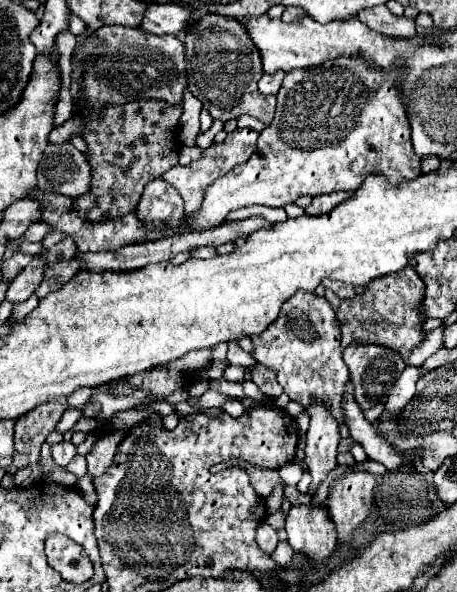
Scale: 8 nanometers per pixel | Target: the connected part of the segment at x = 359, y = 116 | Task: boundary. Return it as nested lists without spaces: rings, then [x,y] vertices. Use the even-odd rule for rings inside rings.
[[[339,58],[319,64],[317,68],[289,72],[277,94],[275,118],[259,134],[255,154],[247,164],[233,168],[225,176],[217,178],[213,186],[209,186],[201,210],[185,218],[181,232],[219,226],[231,210],[243,206],[263,204],[283,208],[293,204],[299,196],[321,196],[339,190],[357,190],[369,174],[385,176],[393,186],[401,184],[403,180],[421,176],[421,156],[417,156],[413,150],[409,118],[405,118],[405,106],[399,98],[403,68],[405,64],[401,64],[401,60],[393,64],[393,70],[385,72],[383,68],[373,68],[371,64],[361,62],[361,58]]]

